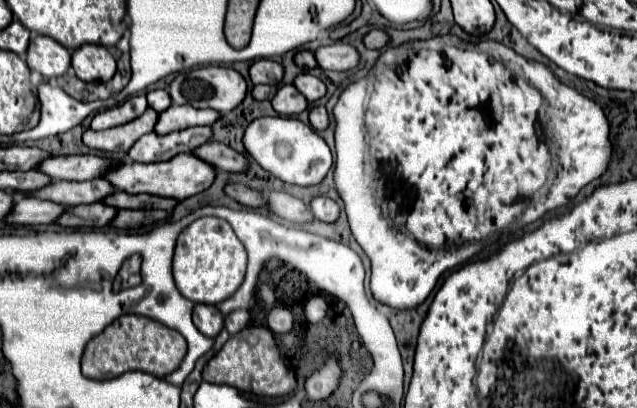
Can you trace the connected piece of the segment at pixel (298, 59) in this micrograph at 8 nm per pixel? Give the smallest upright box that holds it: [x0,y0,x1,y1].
[295,52,317,70]

